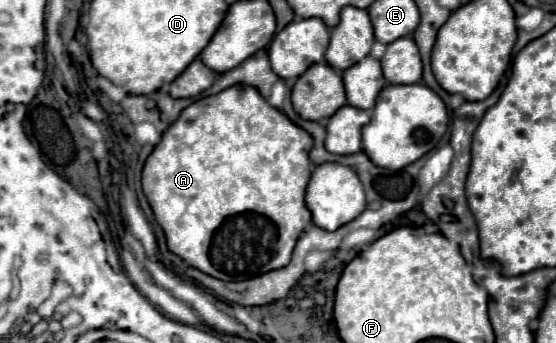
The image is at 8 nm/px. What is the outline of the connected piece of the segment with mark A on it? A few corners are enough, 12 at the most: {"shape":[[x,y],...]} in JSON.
{"shape":[[254,87],[188,105],[146,159],[168,249],[214,277],[222,217],[310,223],[312,137]]}

